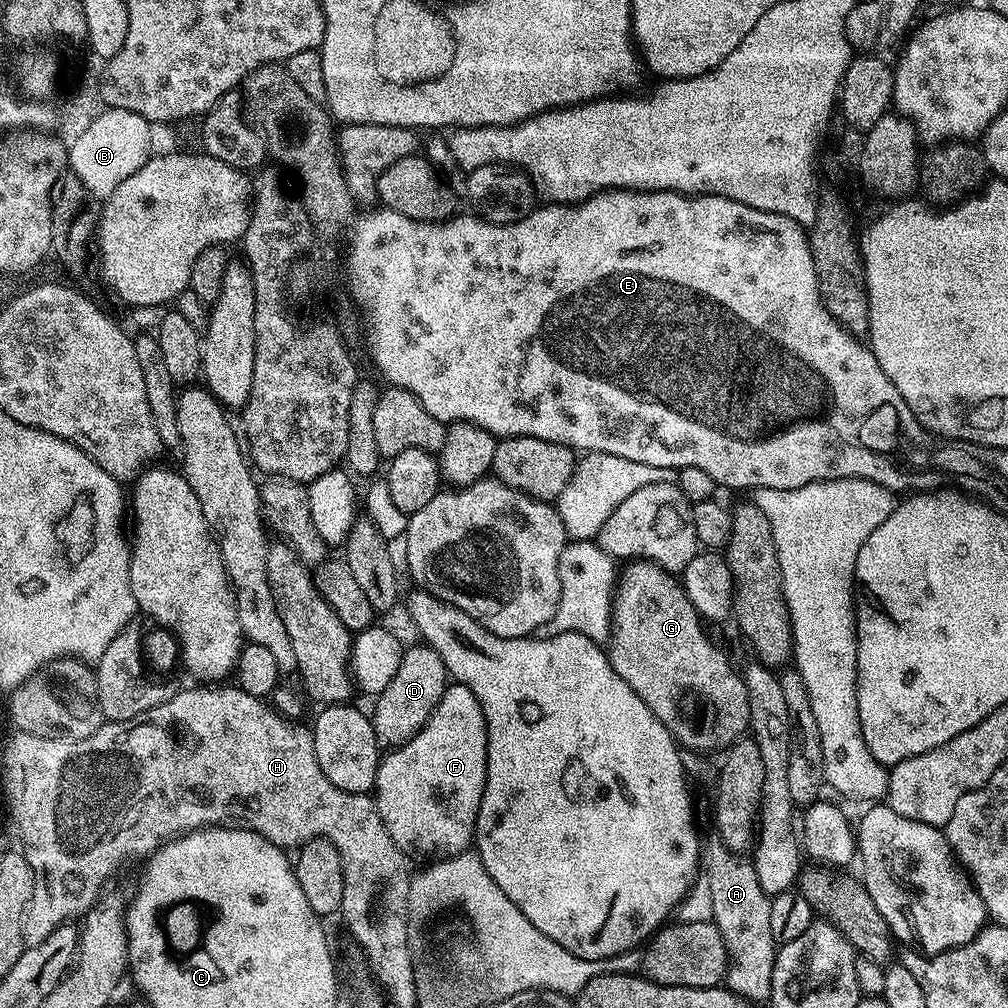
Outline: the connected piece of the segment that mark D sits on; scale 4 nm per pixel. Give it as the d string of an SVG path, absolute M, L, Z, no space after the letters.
M405 647L404 657L394 673L394 679L375 697L376 705L370 711L376 743L381 749L401 748L406 741L420 733L420 728L428 721L432 711L438 706L450 677L442 658L433 648Z

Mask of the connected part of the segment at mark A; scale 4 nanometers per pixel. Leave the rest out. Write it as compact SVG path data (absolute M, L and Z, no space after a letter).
M719 839L705 843L702 848L702 864L708 873L710 898L714 902L712 923L722 934L722 942L728 955L726 987L736 996L760 1004L772 995L772 975L778 945L774 934L770 934L770 906L772 896L764 892L753 865L742 861L729 852Z

